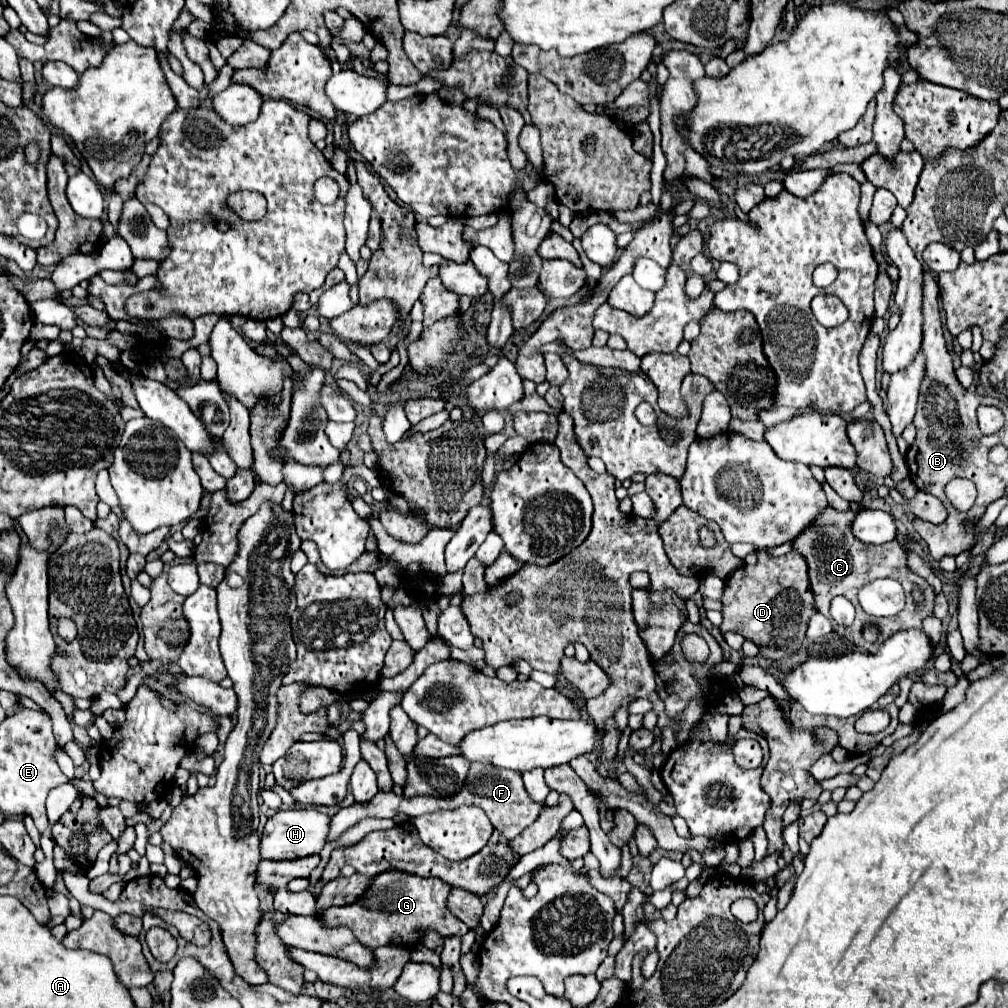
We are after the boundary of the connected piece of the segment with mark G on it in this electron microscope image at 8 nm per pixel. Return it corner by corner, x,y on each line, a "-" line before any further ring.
382,872
374,878
372,886
364,892
364,896
350,906
332,906
328,908
320,918
324,926
346,926
354,932
354,936
370,946
386,946
386,944
398,944
406,948
414,948
420,938
428,930
436,930
444,938
448,936
464,936
468,932
468,926
454,918
454,914
446,908
446,898
450,894
452,886
438,878
418,878
404,872

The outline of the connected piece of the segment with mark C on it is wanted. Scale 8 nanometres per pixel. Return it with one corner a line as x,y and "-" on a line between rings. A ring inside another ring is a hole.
860,504
858,510
848,508
844,512
834,510
832,506
826,506
826,510
822,510
822,514
818,514
818,522
814,522
814,526
808,526
808,530
802,530
800,538
792,542
792,550
802,554
806,558
808,570
810,570
810,590
814,592
814,608
818,612
822,612
826,618
830,618
830,602
834,596
844,596
848,598
854,606
856,606
856,618
852,622
852,626
838,626
834,622
834,630
848,638
850,642
854,642
858,648
866,650
866,652
876,652
880,648
880,644
890,638
894,632
898,630
906,630
906,628
920,628
922,620
926,616
932,616
932,608
934,608
934,592
932,588
926,584
924,578
920,578
918,574
914,574
906,560
908,560
908,552
900,546
900,542
888,542
888,544
864,544
858,538
854,538
852,534
852,522
858,516
858,512
862,512
864,506
-
876,578
894,578
902,584
904,592
906,592
906,606
898,616
890,616
890,618
878,618
878,620
870,620
870,616
866,616
858,602
856,602
856,590
860,590
864,584
868,584
870,580
-
918,586
924,594
924,602
916,604
912,598
912,588
-
864,624
874,624
878,626
878,640
866,642
862,636
862,628

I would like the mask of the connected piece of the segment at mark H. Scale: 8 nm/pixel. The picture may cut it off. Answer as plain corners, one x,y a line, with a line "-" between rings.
294,808
280,810
268,818
260,842
260,854
268,860
294,860
312,854
320,854
326,844
326,834
330,830
330,816
318,808

